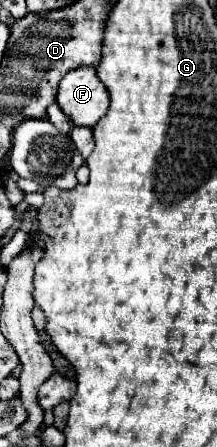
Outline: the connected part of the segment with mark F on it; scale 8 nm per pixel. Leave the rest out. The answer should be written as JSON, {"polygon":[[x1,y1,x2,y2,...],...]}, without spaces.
{"polygon":[[83,67,67,73,59,83,57,105,73,125,95,127,109,105,107,89,103,89,95,67]]}

